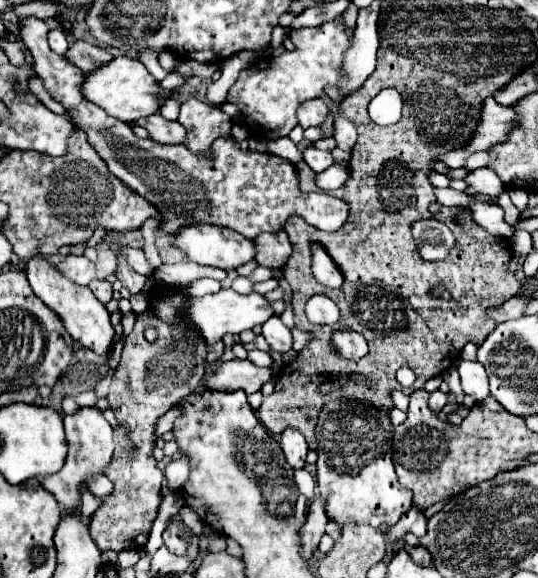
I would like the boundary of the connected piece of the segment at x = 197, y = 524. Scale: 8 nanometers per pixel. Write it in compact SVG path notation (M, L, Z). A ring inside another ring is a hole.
M184 505L180 511L179 515L182 518L183 523L191 528L191 531L198 537L201 538L204 535L204 524L203 521L200 520L199 516L196 512L194 512L191 508Z

